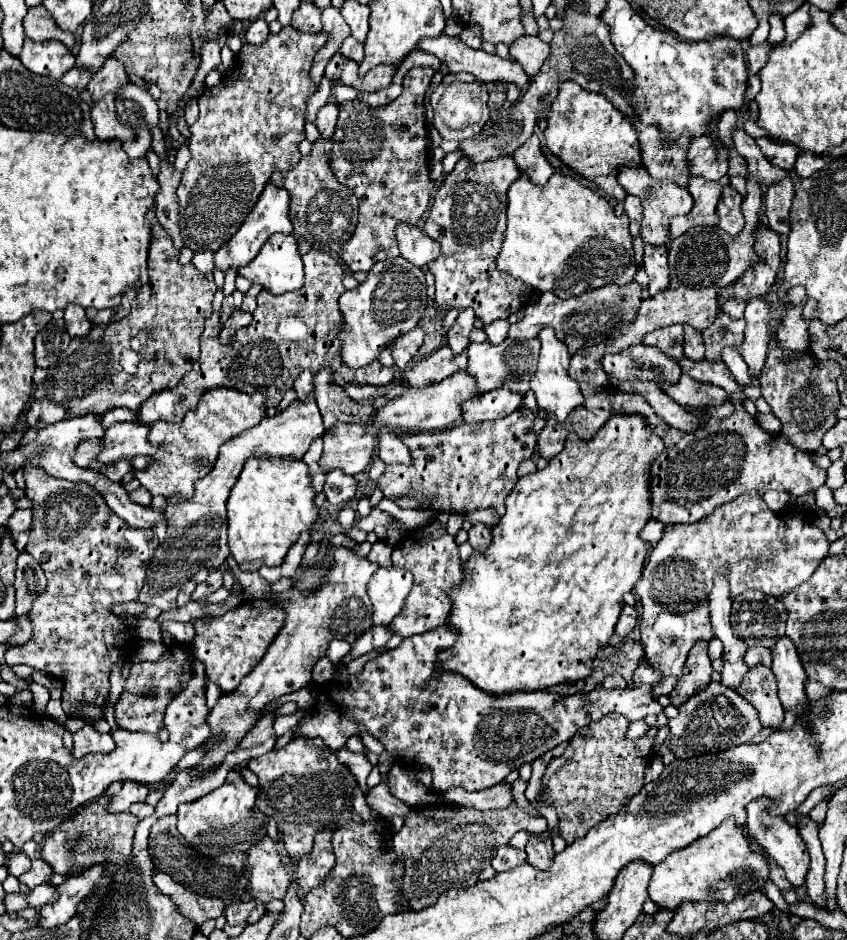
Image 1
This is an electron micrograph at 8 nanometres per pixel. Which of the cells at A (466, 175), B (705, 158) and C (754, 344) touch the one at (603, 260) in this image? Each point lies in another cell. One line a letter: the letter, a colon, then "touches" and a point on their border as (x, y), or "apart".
A: touches (503, 241)
B: apart
C: apart

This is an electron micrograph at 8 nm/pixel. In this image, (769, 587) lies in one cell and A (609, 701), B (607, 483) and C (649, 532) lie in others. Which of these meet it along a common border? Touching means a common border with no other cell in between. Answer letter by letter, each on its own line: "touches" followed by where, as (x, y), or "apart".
A: touches (651, 694)
B: touches (641, 570)
C: touches (660, 536)

